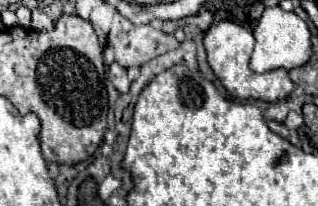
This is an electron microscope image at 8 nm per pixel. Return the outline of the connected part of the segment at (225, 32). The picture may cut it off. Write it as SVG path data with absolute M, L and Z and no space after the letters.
M221 21L215 23L207 33L205 33L205 49L207 49L207 61L213 73L219 77L223 87L237 99L261 99L261 101L283 101L287 99L295 85L289 79L287 69L275 69L269 73L255 73L249 67L249 59L253 53L255 37L249 29L233 23L233 21Z

